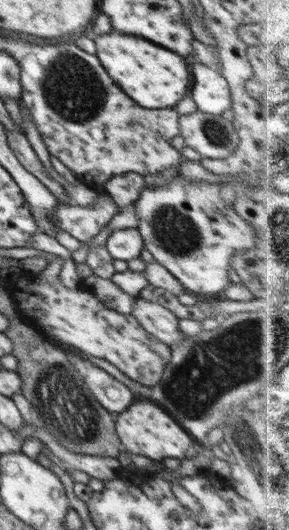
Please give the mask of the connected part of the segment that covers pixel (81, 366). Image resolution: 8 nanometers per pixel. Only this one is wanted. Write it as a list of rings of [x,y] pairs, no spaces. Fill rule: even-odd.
[[[75,358],[70,360],[77,374],[89,386],[96,400],[110,412],[122,412],[132,404],[134,392],[126,385],[112,377],[102,368],[96,367],[87,359]]]

